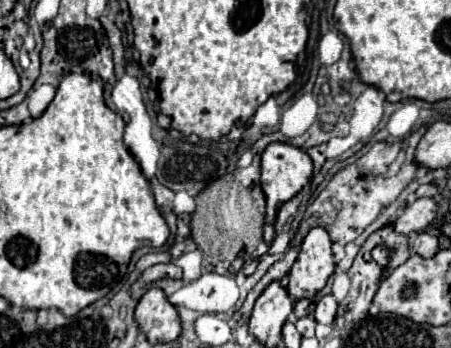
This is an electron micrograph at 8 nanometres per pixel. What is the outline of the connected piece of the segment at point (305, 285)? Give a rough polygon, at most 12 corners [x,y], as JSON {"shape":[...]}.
{"shape":[[312,228],[288,272],[288,294],[314,298],[334,272],[332,240]]}

